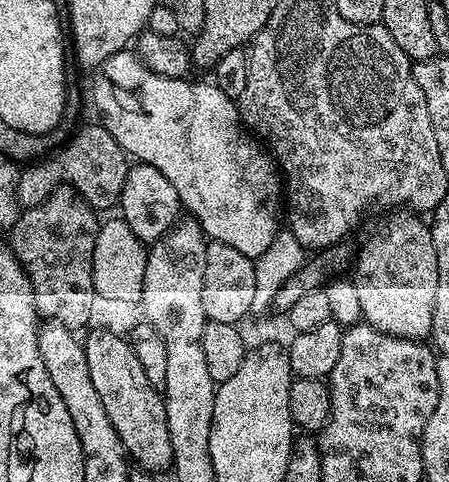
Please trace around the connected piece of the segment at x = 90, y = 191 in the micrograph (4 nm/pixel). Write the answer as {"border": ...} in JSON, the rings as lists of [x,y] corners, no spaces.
{"border":[[[96,124],[78,128],[76,133],[56,150],[55,155],[46,156],[36,163],[26,164],[20,170],[20,206],[28,207],[43,203],[62,186],[74,189],[95,211],[109,209],[112,205],[114,208],[120,202],[123,183],[127,183],[131,161],[123,147],[119,147],[119,143],[115,143],[113,136],[105,130],[104,124]]]}

